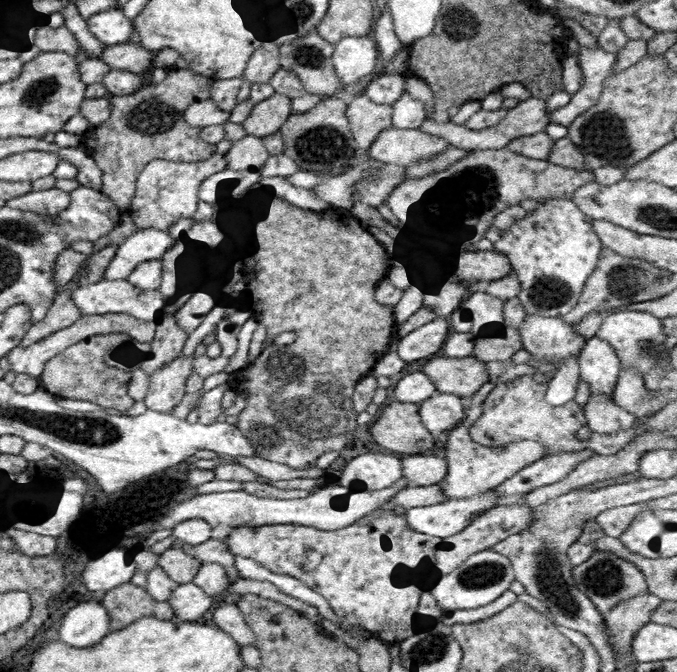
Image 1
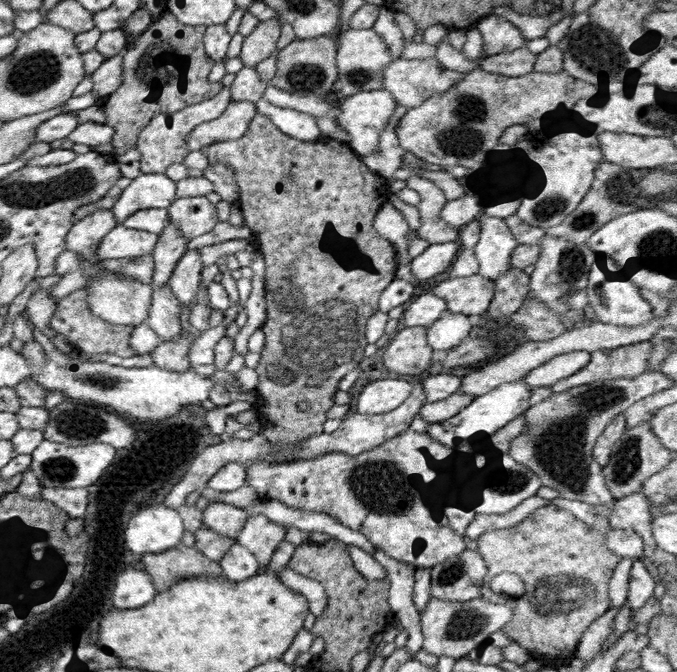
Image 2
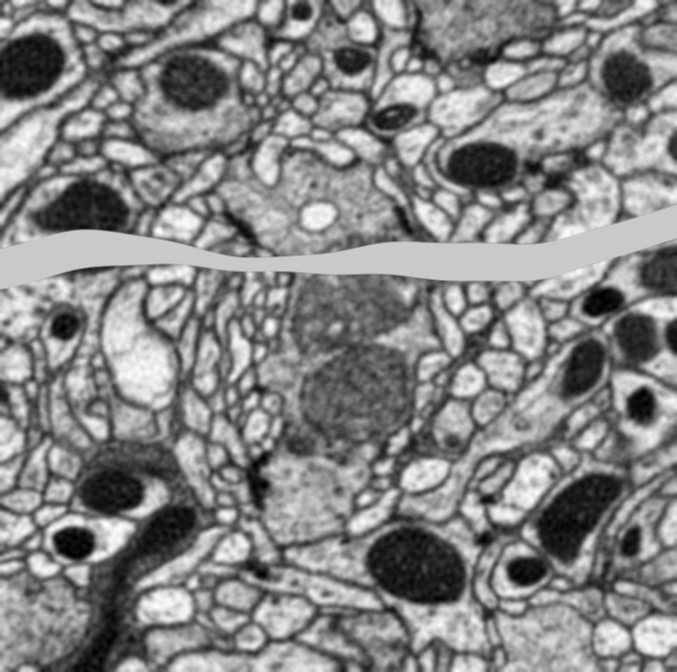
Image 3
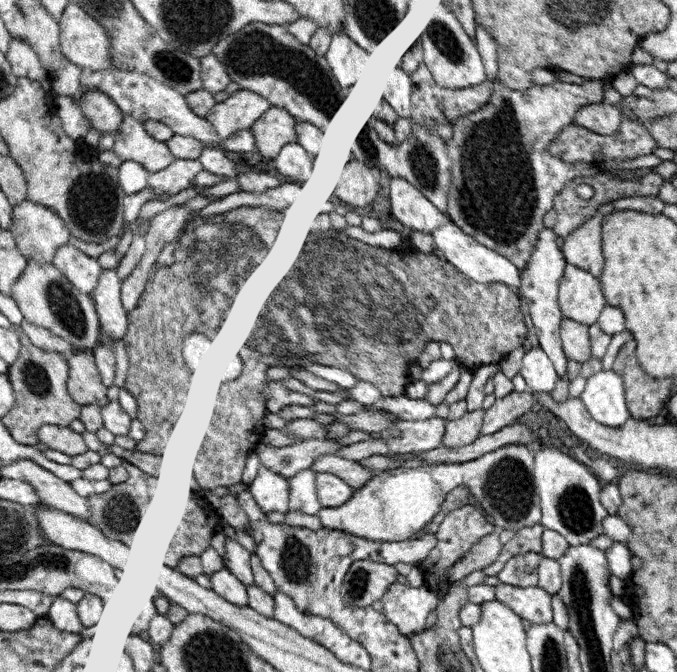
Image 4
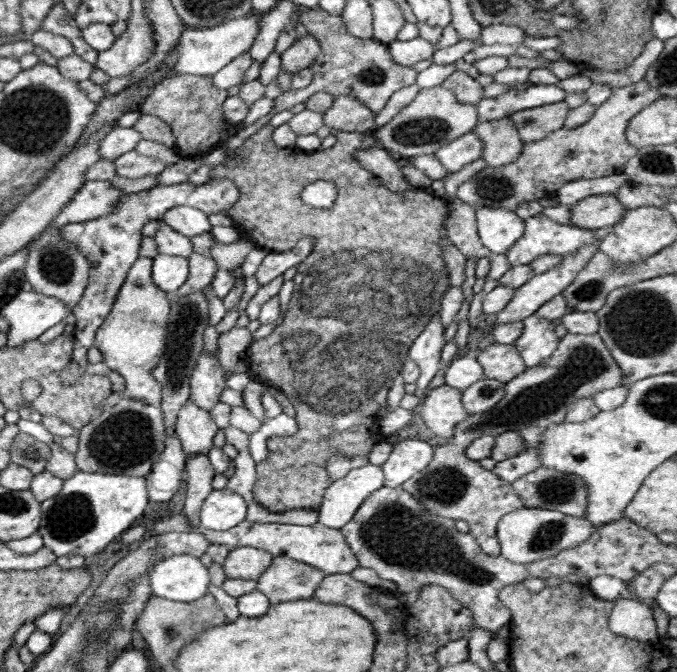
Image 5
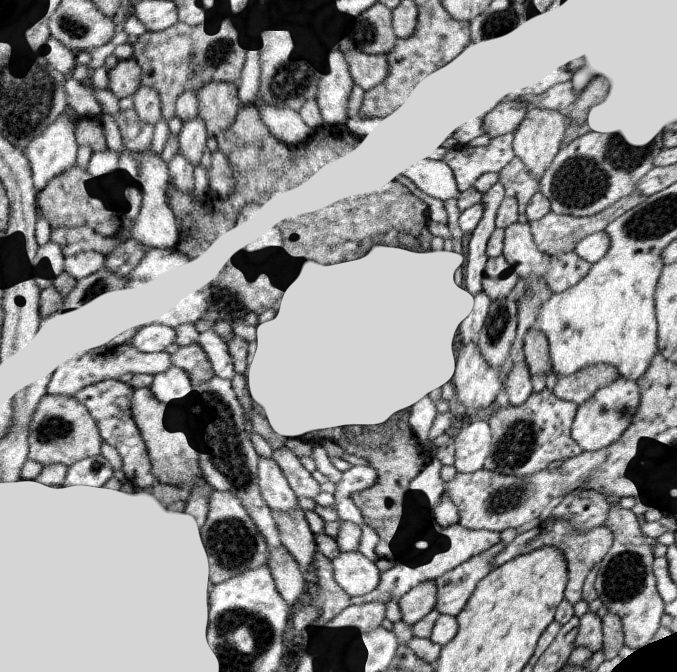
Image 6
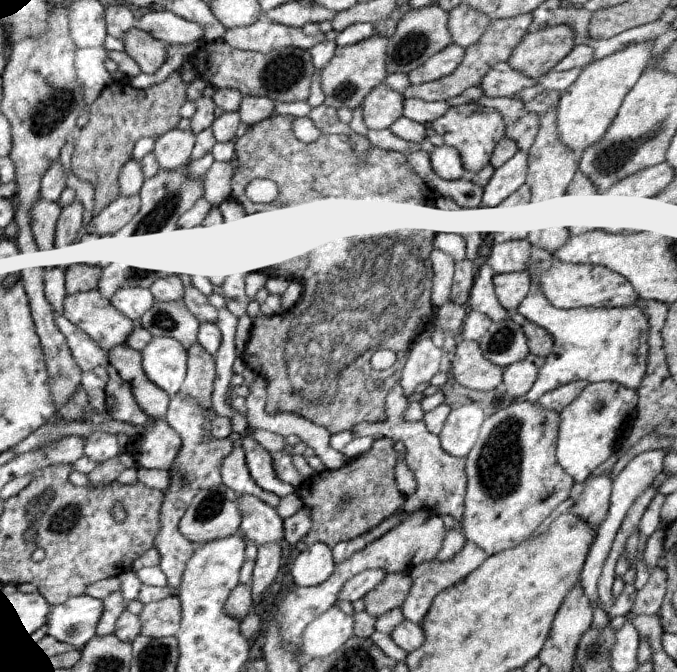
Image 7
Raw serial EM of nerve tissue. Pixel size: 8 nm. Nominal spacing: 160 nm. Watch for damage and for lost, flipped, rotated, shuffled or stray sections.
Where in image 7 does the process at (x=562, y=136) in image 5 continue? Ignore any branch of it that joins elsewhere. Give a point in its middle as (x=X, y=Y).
(x=502, y=37)

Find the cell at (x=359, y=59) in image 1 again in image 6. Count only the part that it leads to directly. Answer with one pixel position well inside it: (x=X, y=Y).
(x=160, y=15)

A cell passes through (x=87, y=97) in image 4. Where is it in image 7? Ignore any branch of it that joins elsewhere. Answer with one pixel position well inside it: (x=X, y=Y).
(x=538, y=54)

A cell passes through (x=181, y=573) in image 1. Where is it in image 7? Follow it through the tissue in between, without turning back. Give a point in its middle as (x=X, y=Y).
(x=390, y=595)

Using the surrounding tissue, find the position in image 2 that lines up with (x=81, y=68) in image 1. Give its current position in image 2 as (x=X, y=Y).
(x=79, y=38)

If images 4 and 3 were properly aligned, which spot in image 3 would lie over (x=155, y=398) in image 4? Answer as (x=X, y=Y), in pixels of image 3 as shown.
(x=302, y=165)

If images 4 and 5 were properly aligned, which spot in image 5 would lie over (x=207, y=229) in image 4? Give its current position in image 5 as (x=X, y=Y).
(x=418, y=284)

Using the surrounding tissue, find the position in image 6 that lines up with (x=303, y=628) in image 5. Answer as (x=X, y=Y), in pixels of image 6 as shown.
(x=488, y=613)

